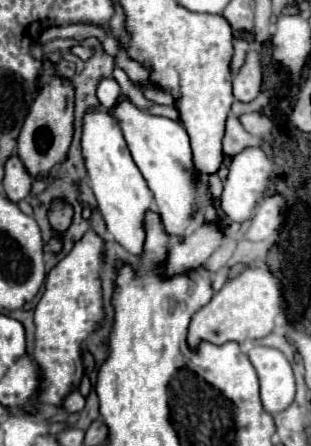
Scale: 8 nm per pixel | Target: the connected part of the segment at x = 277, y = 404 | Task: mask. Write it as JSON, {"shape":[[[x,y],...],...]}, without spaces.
{"shape":[[[255,346],[247,352],[259,382],[261,382],[261,402],[269,414],[285,410],[295,398],[295,380],[293,370],[287,358],[267,346]]]}

